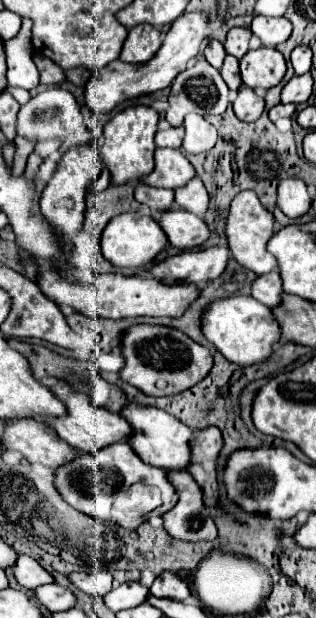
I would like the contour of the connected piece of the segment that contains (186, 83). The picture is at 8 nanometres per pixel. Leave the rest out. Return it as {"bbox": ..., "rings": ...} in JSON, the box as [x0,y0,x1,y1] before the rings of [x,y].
{"bbox":[166,58,230,126],"rings":[[[198,58],[190,68],[186,68],[184,72],[180,72],[172,86],[170,86],[170,96],[168,96],[170,108],[166,112],[166,120],[172,126],[180,126],[184,116],[188,112],[198,112],[198,114],[222,114],[230,102],[230,90],[226,86],[226,82],[222,80],[220,72],[204,58]]]}

